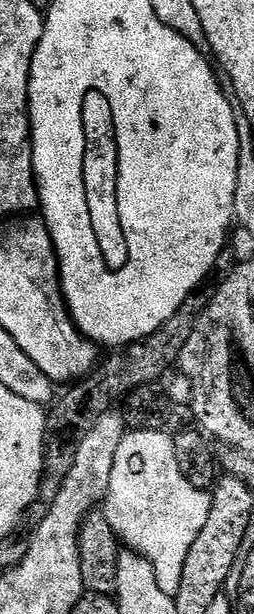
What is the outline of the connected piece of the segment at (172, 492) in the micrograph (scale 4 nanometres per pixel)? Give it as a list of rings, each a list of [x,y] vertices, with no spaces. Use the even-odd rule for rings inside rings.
[[[157,429],[124,432],[121,447],[117,447],[117,459],[113,459],[105,512],[116,538],[128,550],[153,563],[157,584],[165,595],[173,598],[177,595],[181,571],[185,571],[185,555],[189,555],[189,547],[193,547],[197,535],[201,535],[210,510],[211,493],[193,487],[193,483],[181,475],[170,432]]]

